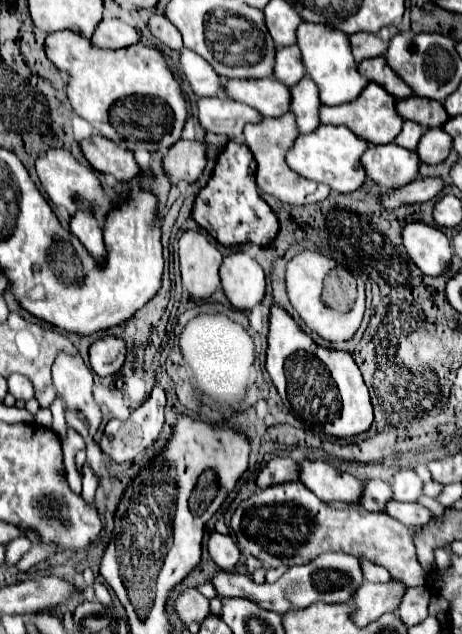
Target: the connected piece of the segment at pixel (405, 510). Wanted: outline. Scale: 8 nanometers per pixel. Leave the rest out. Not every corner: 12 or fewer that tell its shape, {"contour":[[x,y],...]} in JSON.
{"contour":[[391,502],[389,516],[407,526],[425,524],[433,512],[419,502]]}

